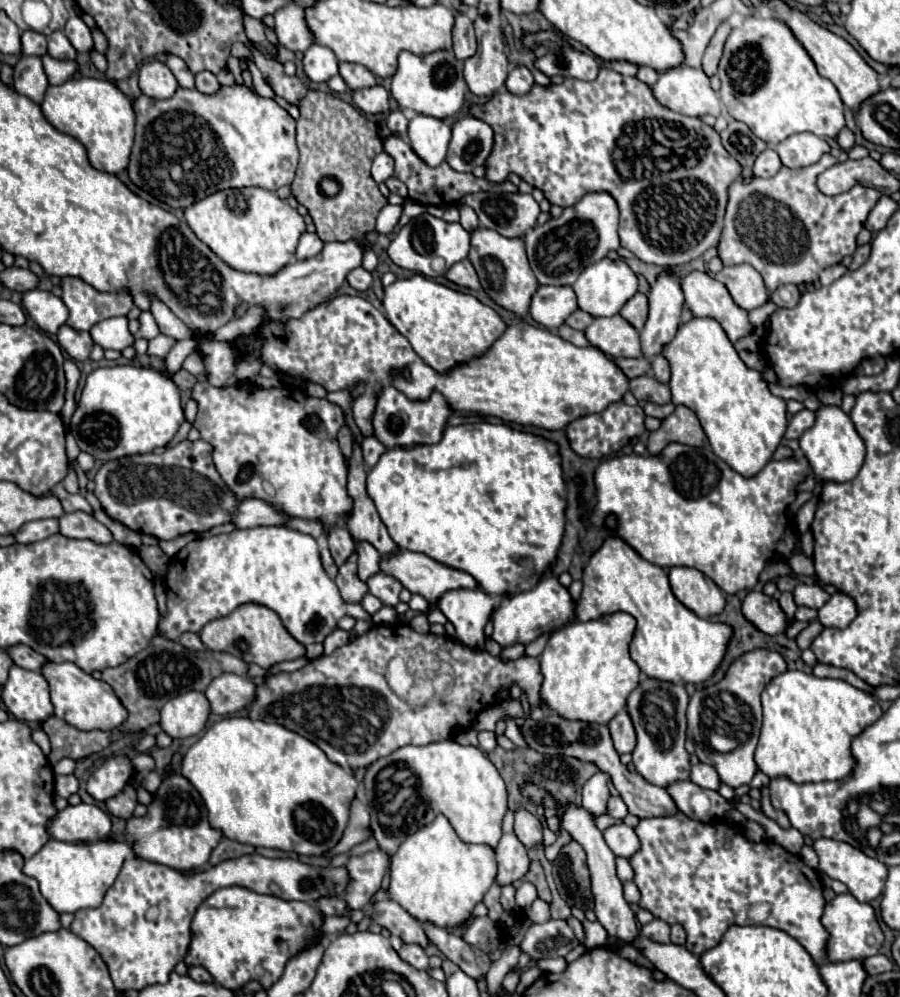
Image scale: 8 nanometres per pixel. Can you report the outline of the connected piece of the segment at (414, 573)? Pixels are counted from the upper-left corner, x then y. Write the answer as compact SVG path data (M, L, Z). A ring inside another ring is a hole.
M396 551L392 553L390 557L382 557L382 563L380 563L380 569L392 577L396 577L410 593L418 593L422 595L429 603L429 610L434 610L433 604L446 593L446 591L452 591L452 589L480 589L476 579L466 573L466 571L460 571L460 569L454 569L454 567L446 567L438 561L434 561L432 557L424 555L424 553L412 553L412 551Z

